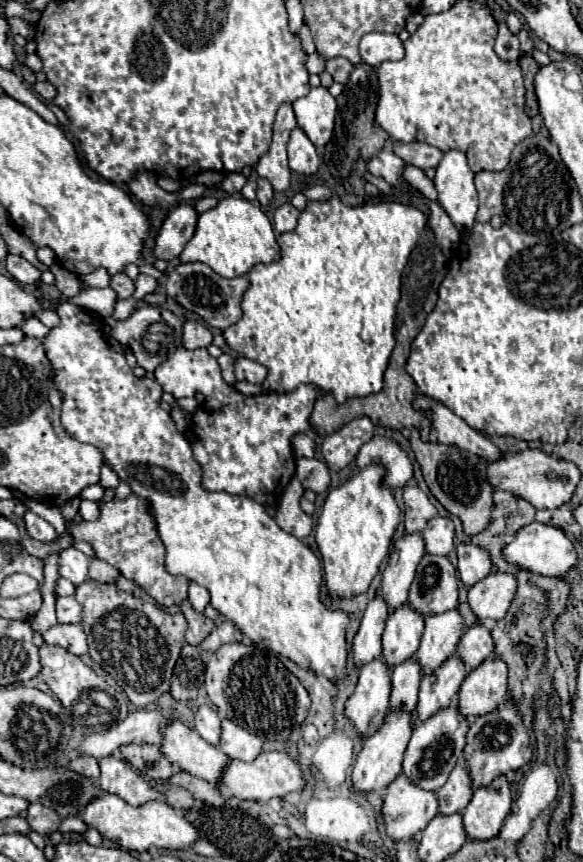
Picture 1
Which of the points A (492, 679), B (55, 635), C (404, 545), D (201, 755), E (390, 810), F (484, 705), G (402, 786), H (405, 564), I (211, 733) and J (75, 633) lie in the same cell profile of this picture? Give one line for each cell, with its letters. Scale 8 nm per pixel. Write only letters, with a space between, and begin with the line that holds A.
A F
B J
C H
D
E G
I

